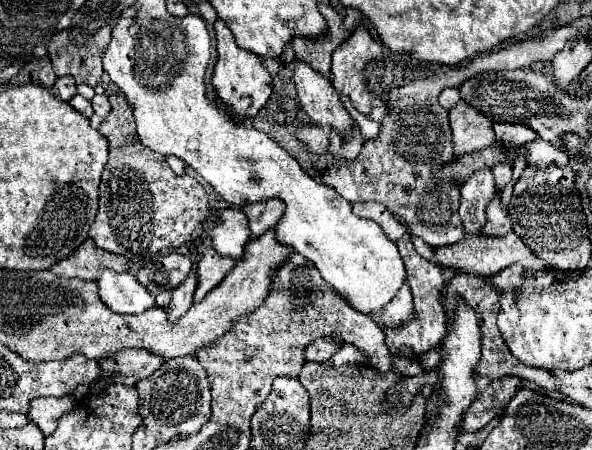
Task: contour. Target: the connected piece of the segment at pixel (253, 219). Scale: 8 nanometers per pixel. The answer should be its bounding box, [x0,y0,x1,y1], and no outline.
[245,199,285,239]

